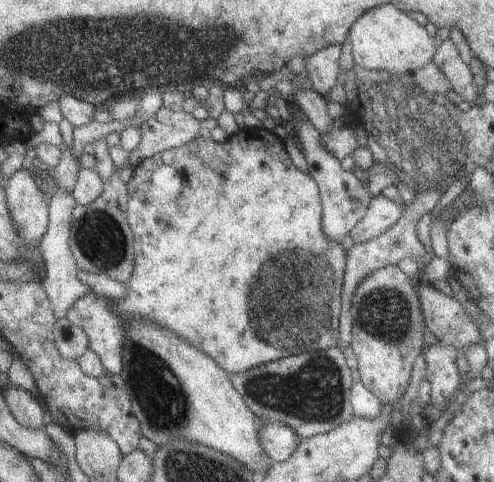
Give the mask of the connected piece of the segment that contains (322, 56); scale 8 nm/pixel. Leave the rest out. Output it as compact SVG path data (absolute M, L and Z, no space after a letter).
M341 46L319 48L303 56L303 76L311 82L311 90L321 98L329 98L331 88L337 84Z

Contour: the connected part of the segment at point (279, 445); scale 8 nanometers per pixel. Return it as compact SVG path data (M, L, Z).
M259 420L257 436L265 456L271 458L271 464L285 462L295 450L295 446L301 442L301 438L289 426L279 422L265 422L265 420Z

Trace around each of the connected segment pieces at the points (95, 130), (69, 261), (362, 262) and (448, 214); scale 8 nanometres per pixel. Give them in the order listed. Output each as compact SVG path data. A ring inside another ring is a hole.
M149 88L147 92L141 92L139 94L139 116L135 116L135 120L129 120L127 124L99 124L99 122L87 122L79 128L73 130L73 140L71 140L71 148L73 148L73 154L79 158L83 154L83 144L91 144L93 140L99 140L99 138L105 138L109 132L121 132L125 128L137 128L143 120L147 120L151 114L155 114L161 106L163 106L163 100L161 100L161 92L157 88Z
M53 188L51 196L49 196L49 222L47 222L47 228L45 228L45 234L41 236L39 240L39 250L41 250L41 256L43 256L43 262L45 262L45 276L41 280L41 288L45 292L45 298L49 300L49 306L53 310L53 316L59 320L67 314L67 310L73 306L75 300L79 300L81 296L85 296L87 292L87 286L83 286L79 280L77 280L77 266L75 266L75 260L69 252L69 224L71 224L71 212L75 208L75 202L73 202L73 196L69 190L63 190L63 188Z
M419 192L411 204L405 206L401 218L389 226L387 230L383 230L381 234L369 238L369 240L363 240L363 242L353 242L349 248L347 248L347 260L345 260L345 274L343 274L343 284L341 284L341 314L339 314L339 328L337 328L337 346L341 352L345 348L349 348L351 344L351 314L349 314L349 308L353 306L353 294L359 286L359 282L371 274L371 272L379 272L381 268L385 266L397 266L401 260L417 260L421 256L425 256L425 246L421 246L421 242L415 238L417 236L417 222L421 220L421 216L429 214L437 202L439 202L439 194L441 192Z
M467 184L467 186L457 194L457 198L455 198L447 208L443 208L441 214L435 216L435 220L431 220L427 236L429 236L431 250L433 250L435 256L439 256L439 258L447 256L447 232L449 232L449 224L451 224L457 216L461 216L467 208L471 208L471 206L477 206L477 202L475 202L473 190L471 190L469 184Z

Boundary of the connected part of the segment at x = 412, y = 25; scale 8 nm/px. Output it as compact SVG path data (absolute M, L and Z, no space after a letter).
M383 4L377 8L371 8L363 12L347 30L345 40L351 50L353 64L363 70L377 70L391 76L411 74L417 68L429 64L433 52L437 50L433 44L433 38L421 28L409 14L397 10L393 4Z

